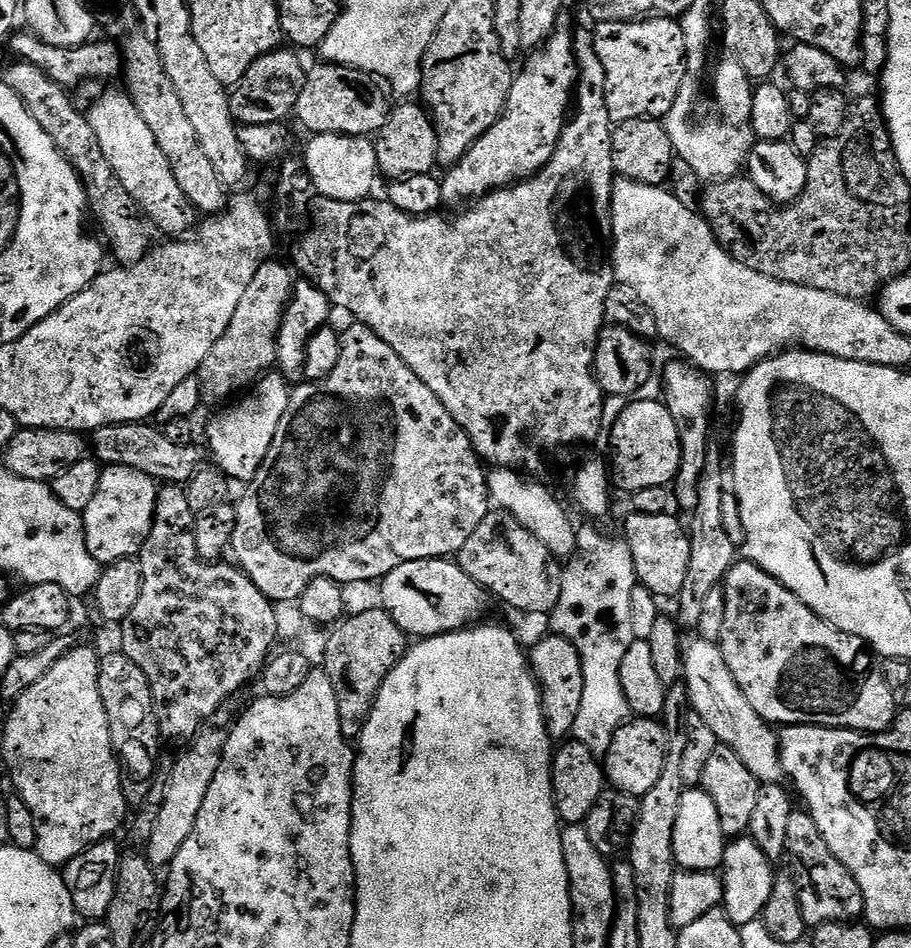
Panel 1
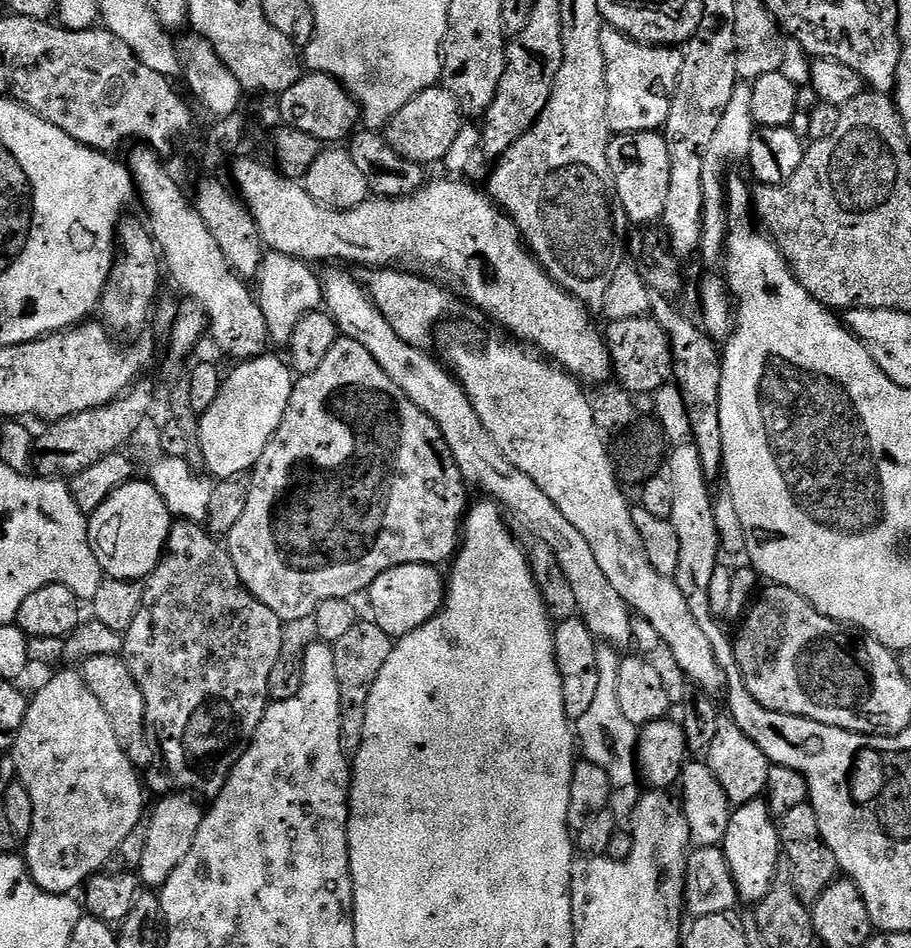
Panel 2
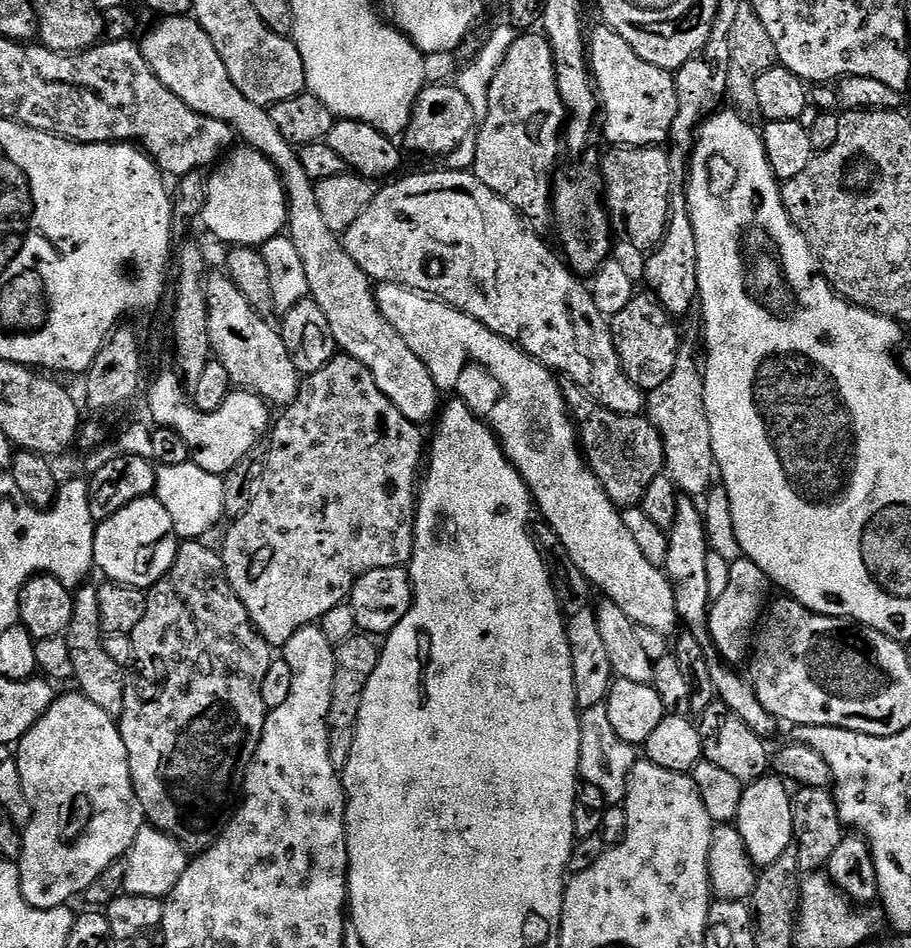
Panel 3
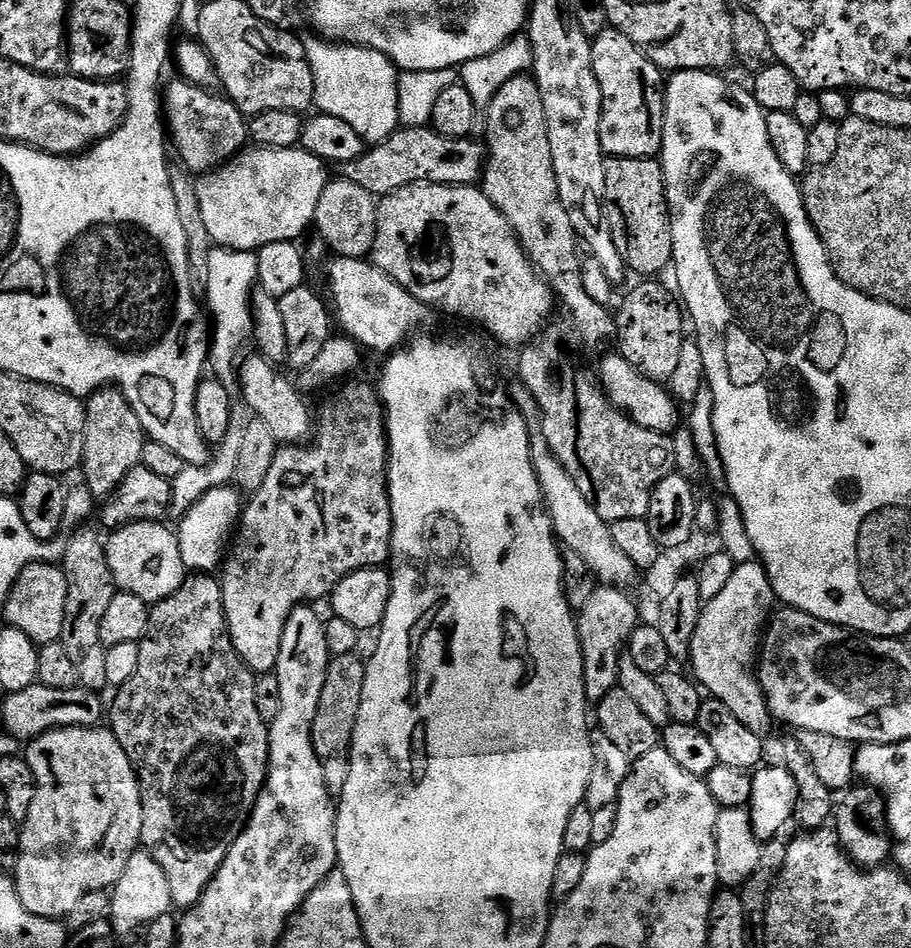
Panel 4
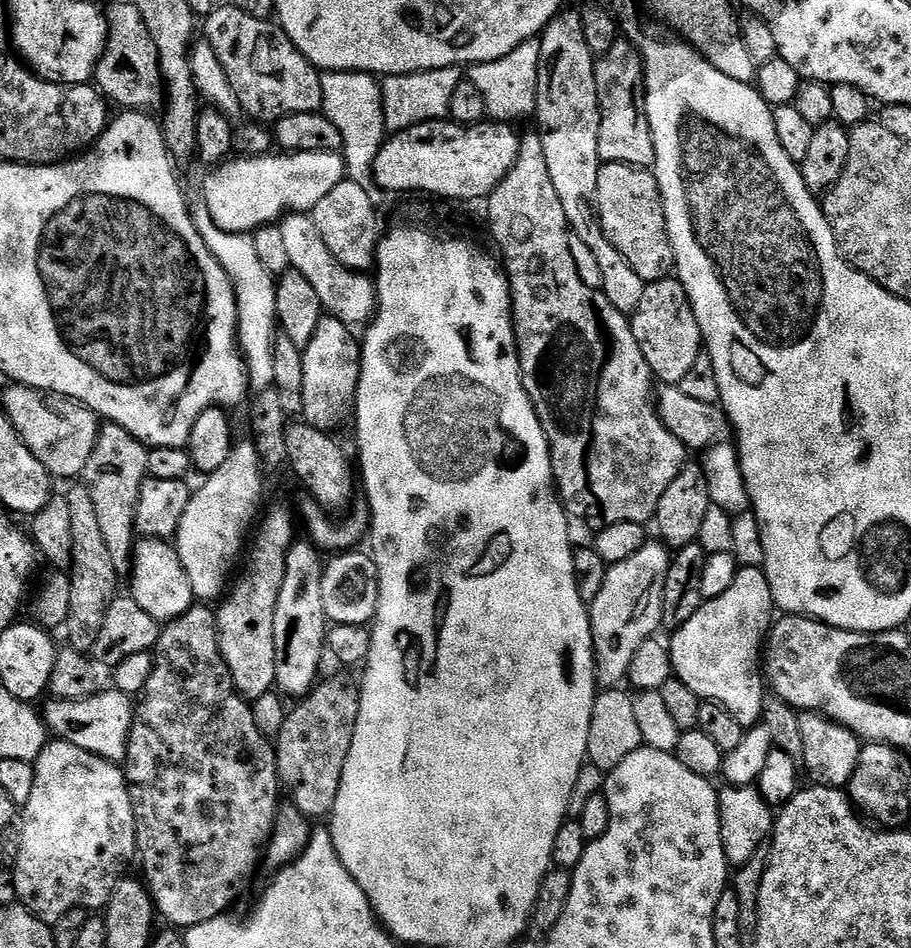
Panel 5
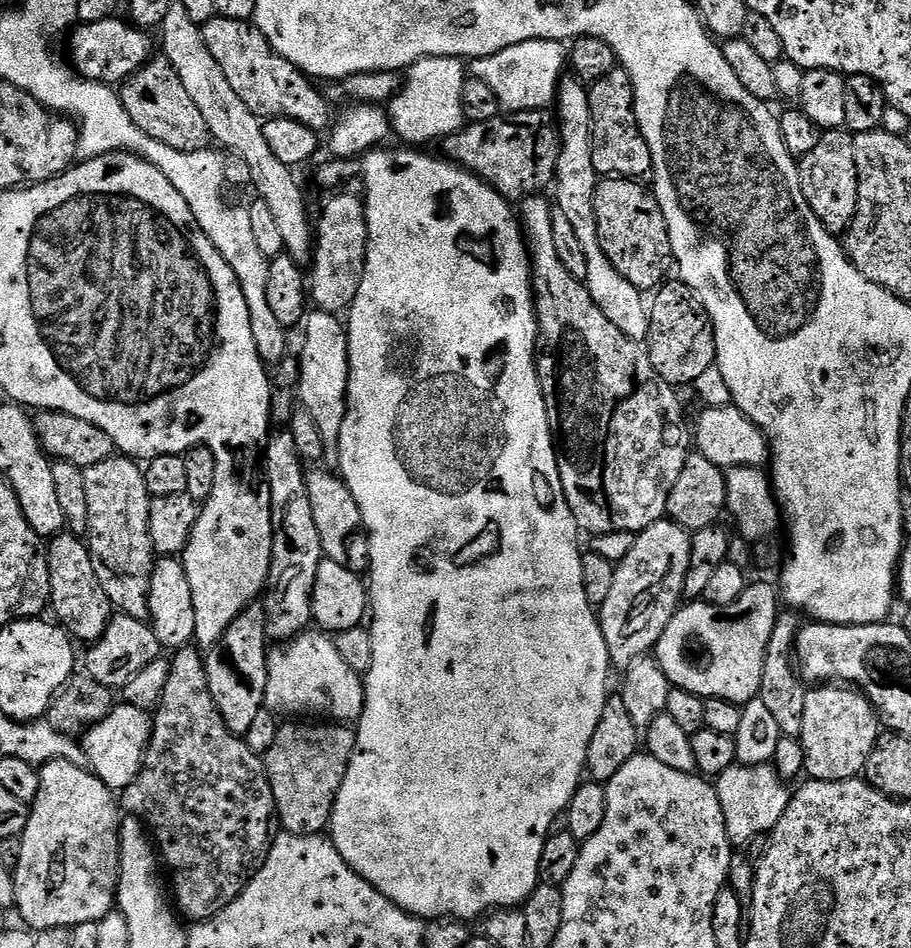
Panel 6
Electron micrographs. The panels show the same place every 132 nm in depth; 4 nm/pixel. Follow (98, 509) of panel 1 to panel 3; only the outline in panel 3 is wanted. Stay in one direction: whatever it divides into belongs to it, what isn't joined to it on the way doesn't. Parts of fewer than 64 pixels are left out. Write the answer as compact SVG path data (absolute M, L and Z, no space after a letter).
M155 495L122 506L118 514L99 521L94 534L94 564L114 584L150 590L170 570L176 557L178 537L170 513Z

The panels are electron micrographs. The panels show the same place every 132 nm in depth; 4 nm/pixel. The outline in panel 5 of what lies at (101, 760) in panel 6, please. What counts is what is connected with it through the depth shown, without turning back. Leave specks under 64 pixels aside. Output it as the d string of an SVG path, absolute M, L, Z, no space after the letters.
M109 687L108 690L97 691L96 695L81 700L49 699L44 712L42 708L45 727L55 739L70 742L104 760L123 761L132 729L134 700L131 695L120 692L116 687Z

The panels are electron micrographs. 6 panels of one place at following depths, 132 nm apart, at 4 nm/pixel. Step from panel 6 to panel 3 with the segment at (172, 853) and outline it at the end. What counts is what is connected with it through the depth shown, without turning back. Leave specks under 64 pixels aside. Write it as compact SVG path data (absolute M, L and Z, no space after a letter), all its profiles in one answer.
M186 540L177 547L176 557L170 570L147 593L148 609L142 614L142 622L134 626L131 634L133 646L131 670L136 671L136 681L131 681L130 694L125 695L124 711L118 717L122 742L126 742L126 754L130 762L130 778L134 786L134 794L144 811L144 819L153 828L174 837L189 853L204 852L220 837L221 830L232 819L241 799L244 779L248 773L250 762L258 750L258 742L262 738L266 709L262 702L262 681L266 678L266 670L270 670L274 659L272 645L266 643L262 634L252 625L246 606L234 594L230 586L230 578L226 578L224 557L219 551L207 548L200 540Z

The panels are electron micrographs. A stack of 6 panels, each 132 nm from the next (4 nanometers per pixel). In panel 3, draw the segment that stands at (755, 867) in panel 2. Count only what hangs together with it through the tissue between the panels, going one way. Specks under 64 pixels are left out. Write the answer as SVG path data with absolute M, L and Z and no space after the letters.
M775 774L763 776L761 780L747 785L738 806L734 827L742 834L742 842L746 842L746 850L757 869L763 870L778 862L786 848L794 843L792 792L789 785Z

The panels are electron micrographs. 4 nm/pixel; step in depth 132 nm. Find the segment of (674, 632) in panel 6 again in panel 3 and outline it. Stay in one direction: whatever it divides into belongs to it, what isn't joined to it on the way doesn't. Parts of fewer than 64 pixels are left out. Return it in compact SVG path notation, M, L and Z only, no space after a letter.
M741 558L731 563L730 583L722 598L712 601L708 613L708 635L710 644L720 651L719 659L729 665L736 666L740 659L747 657L750 645L754 640L754 633L761 623L769 603L768 588L770 581L768 575L759 568L753 560Z

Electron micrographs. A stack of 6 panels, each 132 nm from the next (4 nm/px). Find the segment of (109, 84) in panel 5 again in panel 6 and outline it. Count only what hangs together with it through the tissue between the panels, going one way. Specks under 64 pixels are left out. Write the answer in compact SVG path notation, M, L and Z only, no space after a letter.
M163 54L157 55L157 60L156 57L149 59L143 68L125 80L119 93L132 121L150 138L183 152L203 152L209 147L210 133L206 118L202 118L202 110L198 110L186 86L182 86L178 70L174 70Z

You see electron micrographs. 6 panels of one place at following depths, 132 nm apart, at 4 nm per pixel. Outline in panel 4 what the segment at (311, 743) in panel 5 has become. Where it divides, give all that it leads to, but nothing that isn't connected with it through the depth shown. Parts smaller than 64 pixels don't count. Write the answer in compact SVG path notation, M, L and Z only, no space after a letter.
M359 655L333 656L328 661L326 670L326 686L322 686L322 698L318 702L318 714L314 714L314 726L312 727L312 742L314 744L314 754L318 754L318 762L322 762L322 774L326 774L326 786L334 794L339 794L346 786L346 778L350 778L350 754L352 753L352 739L354 738L354 726L358 722L358 710L362 706L362 686L366 686L366 664L363 659L359 660Z

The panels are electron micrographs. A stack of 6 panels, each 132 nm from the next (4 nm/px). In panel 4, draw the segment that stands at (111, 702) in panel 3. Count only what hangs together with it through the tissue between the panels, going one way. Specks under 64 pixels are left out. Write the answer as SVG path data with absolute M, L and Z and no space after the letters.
M89 526L81 527L72 537L67 537L62 557L62 569L67 583L66 616L62 627L62 634L59 643L66 646L66 655L72 659L72 663L80 679L79 687L88 688L91 692L99 693L100 688L107 689L109 684L106 678L106 658L108 649L102 642L102 618L106 609L110 607L110 601L116 597L118 591L116 579L110 570L108 561L108 550L105 541Z

